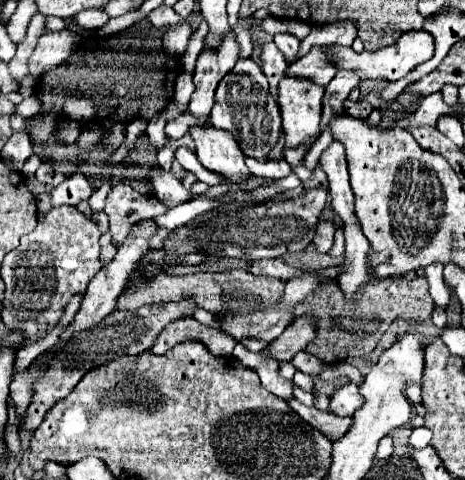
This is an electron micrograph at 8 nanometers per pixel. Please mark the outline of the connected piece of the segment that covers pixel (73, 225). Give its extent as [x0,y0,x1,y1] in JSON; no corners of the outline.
[1,194,101,344]

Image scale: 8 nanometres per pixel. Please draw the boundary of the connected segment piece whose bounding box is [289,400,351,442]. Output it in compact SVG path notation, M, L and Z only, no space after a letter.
M289 400L289 406L315 430L319 430L323 436L327 436L331 442L339 440L339 436L347 434L347 428L351 426L351 418L341 418L331 412L321 412L317 408L307 408L299 400Z

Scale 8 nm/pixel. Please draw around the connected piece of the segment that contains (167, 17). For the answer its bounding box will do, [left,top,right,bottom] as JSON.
[149,4,195,28]

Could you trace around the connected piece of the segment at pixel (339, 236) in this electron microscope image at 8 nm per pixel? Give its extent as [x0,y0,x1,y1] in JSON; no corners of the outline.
[328,227,345,257]

